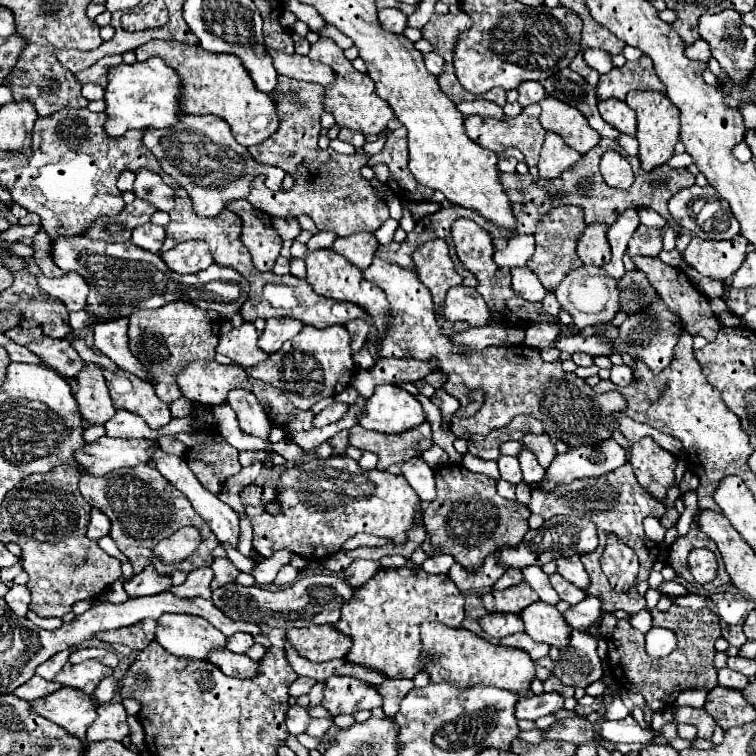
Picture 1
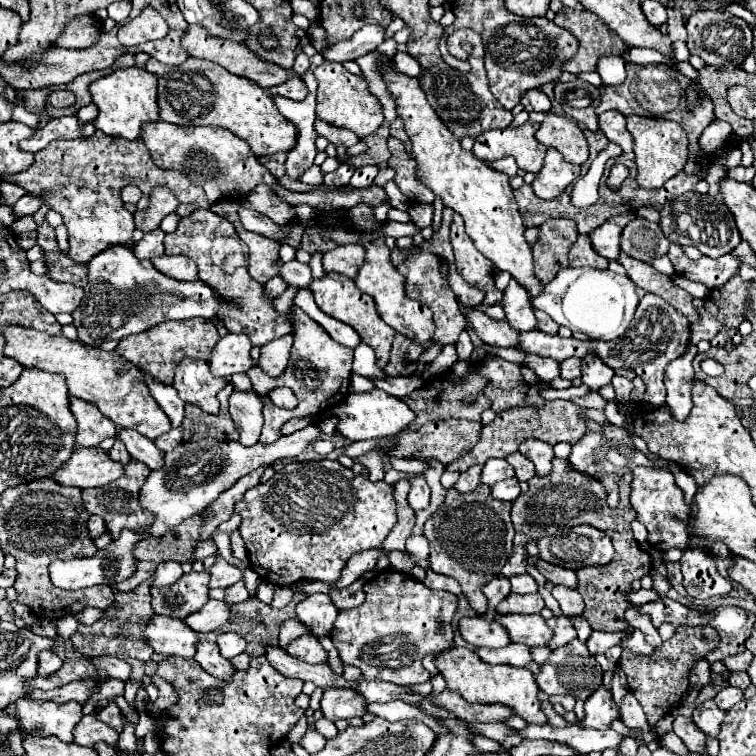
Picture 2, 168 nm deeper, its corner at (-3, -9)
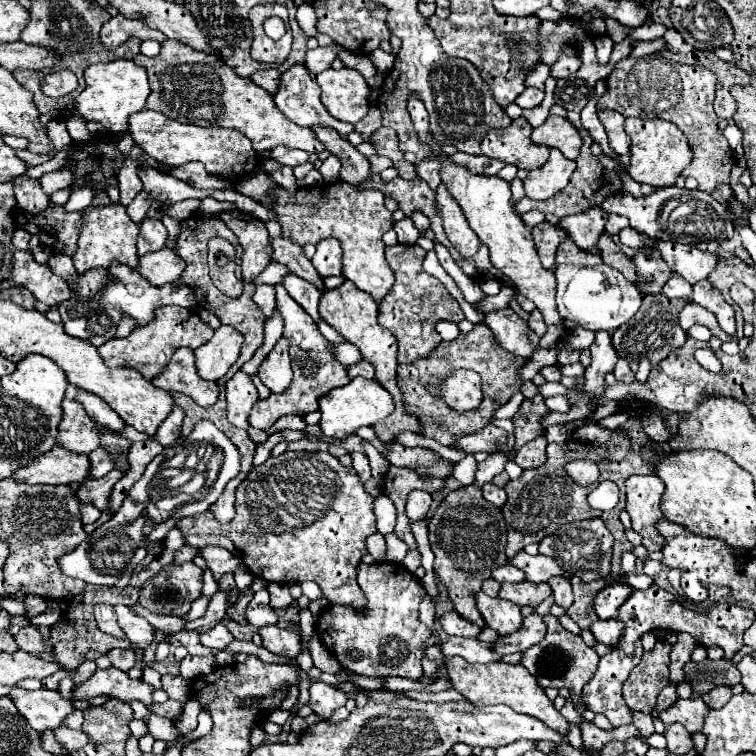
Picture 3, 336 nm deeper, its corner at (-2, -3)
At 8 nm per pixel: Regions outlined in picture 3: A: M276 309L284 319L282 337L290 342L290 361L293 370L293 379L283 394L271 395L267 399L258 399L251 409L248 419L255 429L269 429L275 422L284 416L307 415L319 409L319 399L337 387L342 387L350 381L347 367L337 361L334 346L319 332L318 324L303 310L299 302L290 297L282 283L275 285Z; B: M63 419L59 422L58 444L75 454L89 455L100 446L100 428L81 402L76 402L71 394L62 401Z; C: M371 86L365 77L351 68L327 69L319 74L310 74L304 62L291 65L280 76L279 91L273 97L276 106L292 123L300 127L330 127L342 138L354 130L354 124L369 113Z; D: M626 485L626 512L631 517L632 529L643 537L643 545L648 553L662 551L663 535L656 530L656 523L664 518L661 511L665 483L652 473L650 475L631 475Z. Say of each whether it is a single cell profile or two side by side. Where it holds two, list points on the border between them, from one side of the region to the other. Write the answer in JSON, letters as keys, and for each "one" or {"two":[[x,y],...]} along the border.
{"A":"one","B":"one","C":{"two":[[312,74],[311,77],[321,92],[319,98],[324,108],[337,119],[353,124]]},"D":"one"}

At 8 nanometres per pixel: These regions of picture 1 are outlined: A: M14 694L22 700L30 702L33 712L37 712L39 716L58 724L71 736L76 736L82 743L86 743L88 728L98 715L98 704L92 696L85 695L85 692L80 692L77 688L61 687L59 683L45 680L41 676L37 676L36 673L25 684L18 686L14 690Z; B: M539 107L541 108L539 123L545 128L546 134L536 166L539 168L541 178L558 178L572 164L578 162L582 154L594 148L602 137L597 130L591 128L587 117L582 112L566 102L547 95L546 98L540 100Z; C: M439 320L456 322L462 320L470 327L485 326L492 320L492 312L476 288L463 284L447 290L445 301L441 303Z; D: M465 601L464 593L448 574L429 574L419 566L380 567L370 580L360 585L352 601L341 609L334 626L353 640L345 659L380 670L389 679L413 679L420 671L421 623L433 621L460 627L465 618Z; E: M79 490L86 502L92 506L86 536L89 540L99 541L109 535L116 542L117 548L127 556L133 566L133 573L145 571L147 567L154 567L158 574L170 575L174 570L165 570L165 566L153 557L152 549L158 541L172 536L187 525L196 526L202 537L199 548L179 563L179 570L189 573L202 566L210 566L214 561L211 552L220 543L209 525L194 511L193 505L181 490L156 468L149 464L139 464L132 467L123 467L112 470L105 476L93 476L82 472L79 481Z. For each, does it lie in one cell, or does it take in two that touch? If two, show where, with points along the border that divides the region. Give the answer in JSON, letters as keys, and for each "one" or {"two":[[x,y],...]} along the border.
{"A":{"two":[[61,687],[45,695],[30,702]]},"B":{"two":[[546,131],[554,131],[581,155]]},"C":"one","D":"one","E":{"two":[[92,508],[96,507],[108,518],[110,522],[109,534]]}}

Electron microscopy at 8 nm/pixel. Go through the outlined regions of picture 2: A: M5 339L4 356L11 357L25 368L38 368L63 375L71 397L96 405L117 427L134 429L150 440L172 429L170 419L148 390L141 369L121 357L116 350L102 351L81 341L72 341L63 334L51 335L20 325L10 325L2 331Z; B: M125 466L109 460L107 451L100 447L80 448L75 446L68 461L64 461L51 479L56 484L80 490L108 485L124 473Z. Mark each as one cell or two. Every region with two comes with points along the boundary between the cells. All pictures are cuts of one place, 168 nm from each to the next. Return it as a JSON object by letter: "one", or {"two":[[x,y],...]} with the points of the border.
{"A":"one","B":"one"}

